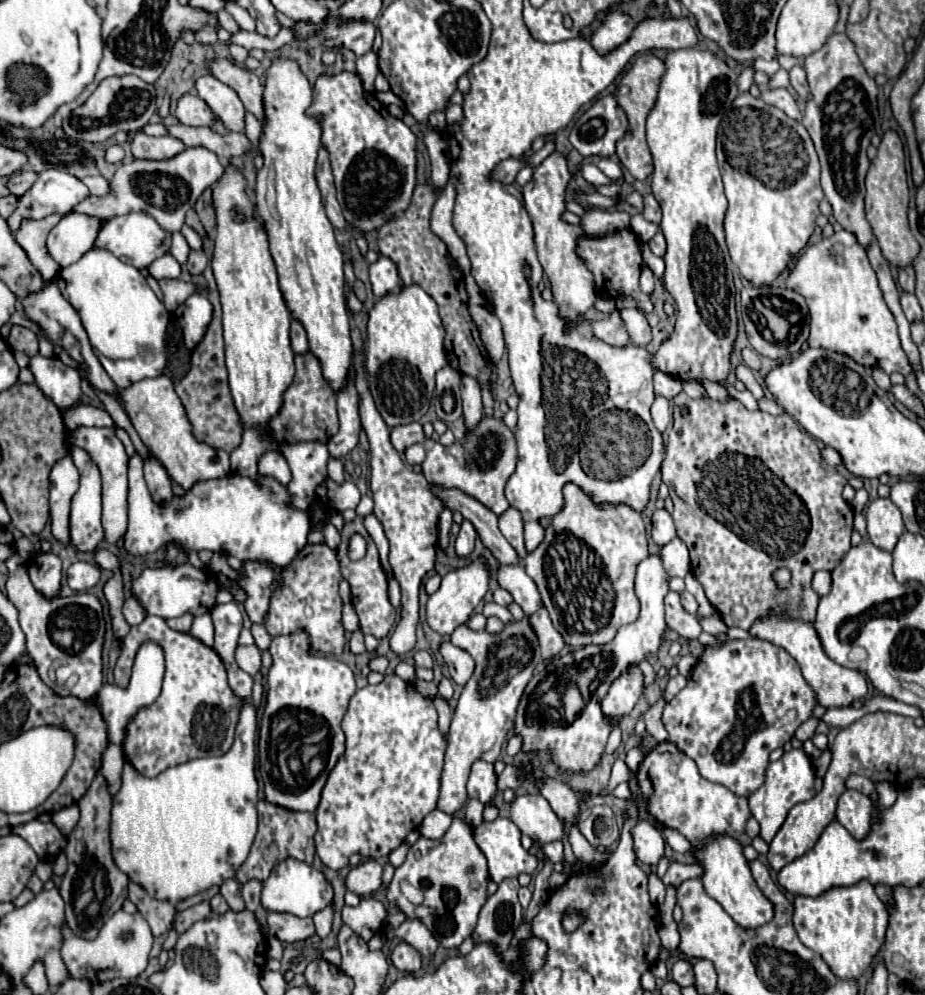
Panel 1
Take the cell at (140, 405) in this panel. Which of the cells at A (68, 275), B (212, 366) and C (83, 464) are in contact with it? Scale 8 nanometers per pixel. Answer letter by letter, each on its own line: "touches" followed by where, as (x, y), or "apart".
A: touches (138, 380)
B: touches (191, 425)
C: apart

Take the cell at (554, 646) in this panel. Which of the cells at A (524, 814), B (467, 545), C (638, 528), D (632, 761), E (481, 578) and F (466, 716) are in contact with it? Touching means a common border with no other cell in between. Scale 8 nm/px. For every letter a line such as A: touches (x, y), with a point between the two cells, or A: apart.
A: apart
B: apart
C: touches (553, 625)
D: apart
E: apart
F: touches (536, 637)

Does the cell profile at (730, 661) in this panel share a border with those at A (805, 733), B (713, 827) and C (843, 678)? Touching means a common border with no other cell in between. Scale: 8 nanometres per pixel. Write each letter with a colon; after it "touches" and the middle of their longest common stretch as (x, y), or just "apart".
A: touches (802, 723)
B: touches (702, 775)
C: touches (794, 659)

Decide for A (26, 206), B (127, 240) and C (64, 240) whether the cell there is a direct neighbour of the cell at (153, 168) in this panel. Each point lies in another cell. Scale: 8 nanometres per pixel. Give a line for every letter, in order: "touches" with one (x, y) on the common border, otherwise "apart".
A: touches (78, 202)
B: touches (139, 212)
C: touches (88, 215)

